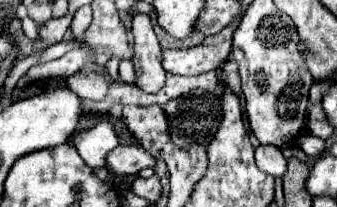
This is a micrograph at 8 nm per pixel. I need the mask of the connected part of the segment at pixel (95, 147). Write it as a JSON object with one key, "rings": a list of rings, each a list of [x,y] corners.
{"rings":[[[109,120],[99,122],[89,132],[81,132],[75,136],[75,148],[79,156],[91,166],[105,166],[103,160],[111,148],[117,146],[117,136],[113,132],[113,126]]]}

